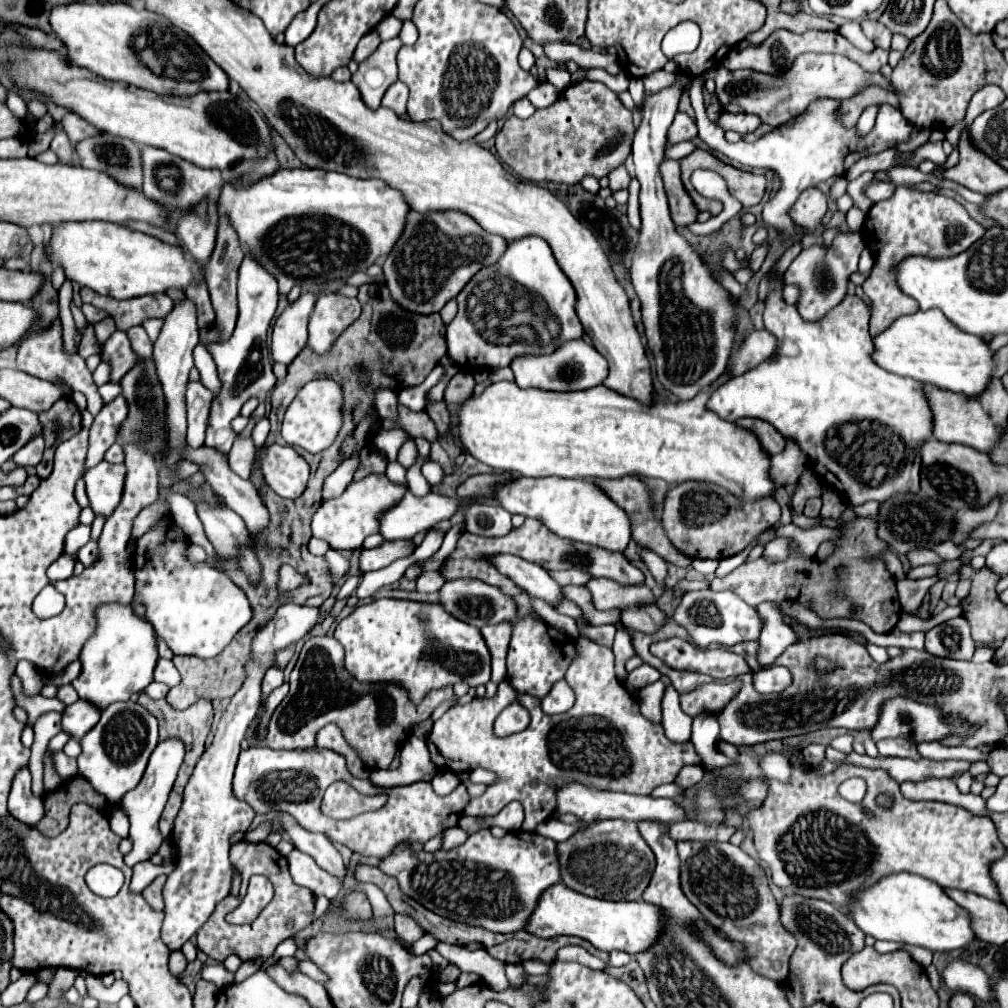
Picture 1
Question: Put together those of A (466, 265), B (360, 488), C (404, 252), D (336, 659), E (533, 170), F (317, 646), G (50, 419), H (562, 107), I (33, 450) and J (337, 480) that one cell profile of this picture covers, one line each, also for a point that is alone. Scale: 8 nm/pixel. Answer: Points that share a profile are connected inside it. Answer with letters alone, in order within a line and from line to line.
A C
B
D F
E H
G
I
J

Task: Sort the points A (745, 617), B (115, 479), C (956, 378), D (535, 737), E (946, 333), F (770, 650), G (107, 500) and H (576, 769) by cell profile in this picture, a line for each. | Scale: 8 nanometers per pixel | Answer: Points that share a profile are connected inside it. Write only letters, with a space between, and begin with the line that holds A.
A
B G
C E
D H
F

